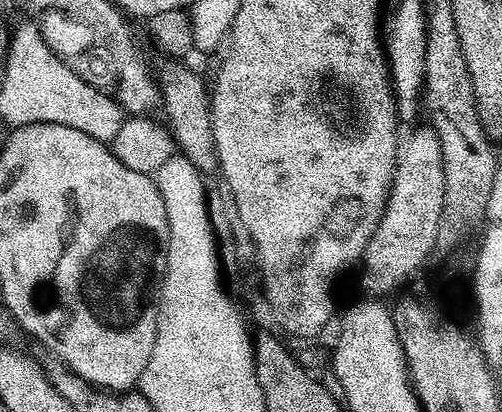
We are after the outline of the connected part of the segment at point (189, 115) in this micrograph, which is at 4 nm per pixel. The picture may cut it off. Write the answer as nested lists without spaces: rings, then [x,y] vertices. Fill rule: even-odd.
[[[179,60],[164,61],[163,71],[158,71],[161,83],[161,106],[167,112],[169,127],[178,153],[183,154],[201,172],[214,171],[217,166],[213,124],[211,123],[211,99],[208,83],[203,83],[193,71]]]

